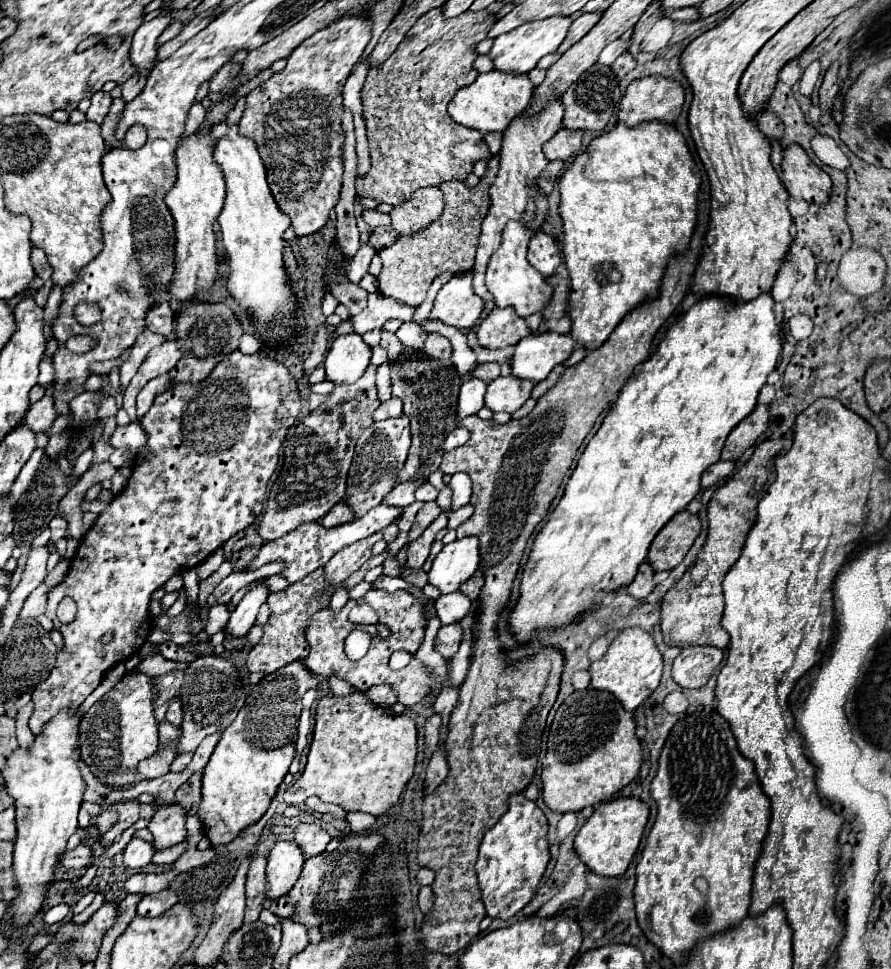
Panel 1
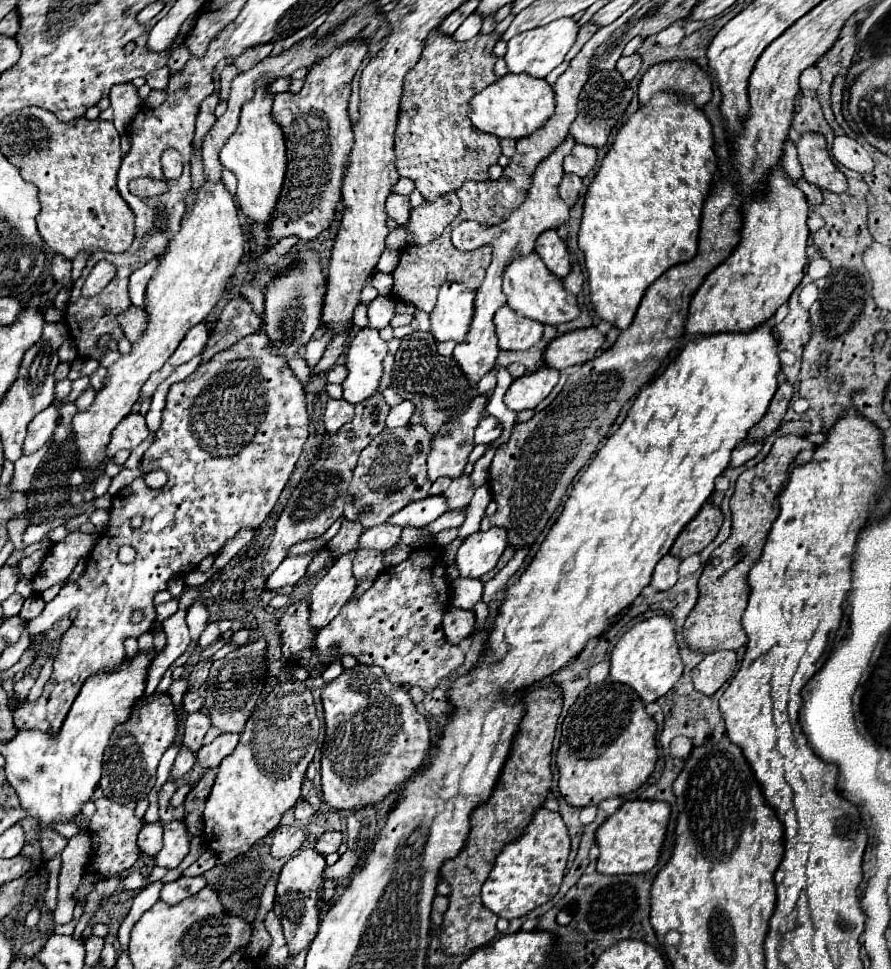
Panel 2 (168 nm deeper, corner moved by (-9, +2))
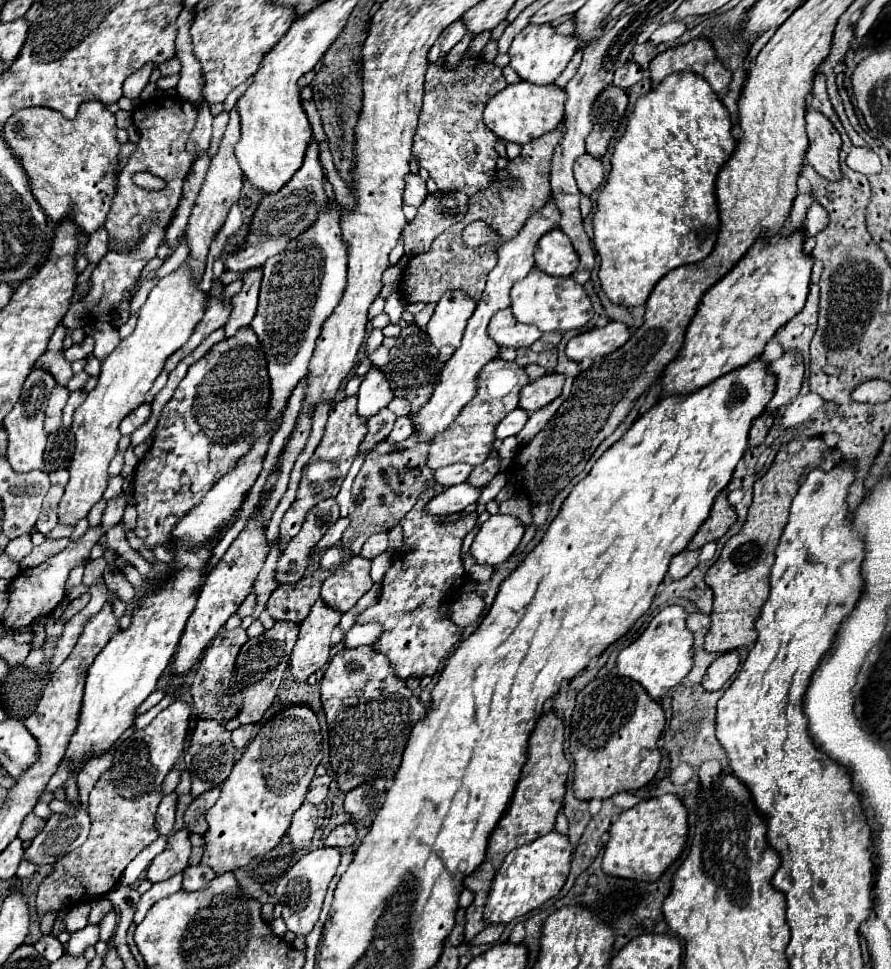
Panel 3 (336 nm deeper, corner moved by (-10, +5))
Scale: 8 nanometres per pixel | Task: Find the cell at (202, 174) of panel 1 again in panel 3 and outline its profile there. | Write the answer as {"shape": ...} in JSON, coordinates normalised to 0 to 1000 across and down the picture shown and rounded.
{"shape":[[[199,277],[169,299],[165,312],[156,320],[154,338],[145,349],[136,351],[134,357],[116,374],[109,398],[100,405],[98,413],[84,423],[82,429],[80,444],[84,446],[84,469],[77,481],[80,491],[64,526],[66,541],[84,543],[89,537],[98,535],[102,524],[116,514],[122,497],[120,483],[131,469],[136,452],[136,433],[158,415],[163,415],[163,409],[174,390],[181,386],[185,372],[217,345],[217,336],[230,322],[230,312],[232,305],[226,303],[223,293],[217,293],[212,277]]]}

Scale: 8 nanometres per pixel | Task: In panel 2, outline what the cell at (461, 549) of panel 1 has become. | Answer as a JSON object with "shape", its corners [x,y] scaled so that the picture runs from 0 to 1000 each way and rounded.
{"shape":[[[550,544],[548,548],[534,548],[521,556],[512,571],[512,585],[516,595],[539,595],[557,585],[561,573],[568,567],[568,548]]]}

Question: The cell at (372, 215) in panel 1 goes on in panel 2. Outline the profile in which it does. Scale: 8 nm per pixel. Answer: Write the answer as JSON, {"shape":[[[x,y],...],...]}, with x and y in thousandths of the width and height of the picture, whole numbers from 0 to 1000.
{"shape":[[[438,201],[435,207],[433,207],[433,220],[447,232],[453,232],[458,228],[458,222],[460,222],[458,203],[453,203],[453,201]]]}

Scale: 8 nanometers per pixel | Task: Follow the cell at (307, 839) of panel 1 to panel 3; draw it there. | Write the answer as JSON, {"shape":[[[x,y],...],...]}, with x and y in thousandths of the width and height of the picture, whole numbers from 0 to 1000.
{"shape":[[[394,848],[378,852],[365,867],[365,873],[376,873],[376,875],[387,875],[387,873],[396,873],[398,869],[398,852]]]}

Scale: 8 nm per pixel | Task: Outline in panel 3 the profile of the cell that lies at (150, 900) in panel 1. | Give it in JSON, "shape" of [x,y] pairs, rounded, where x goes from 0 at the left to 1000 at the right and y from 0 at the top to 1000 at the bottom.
{"shape":[[[228,892],[212,894],[205,900],[205,918],[219,921],[219,918],[228,916],[230,912],[235,912],[239,906],[241,906],[241,900],[235,898],[235,894],[228,894]]]}

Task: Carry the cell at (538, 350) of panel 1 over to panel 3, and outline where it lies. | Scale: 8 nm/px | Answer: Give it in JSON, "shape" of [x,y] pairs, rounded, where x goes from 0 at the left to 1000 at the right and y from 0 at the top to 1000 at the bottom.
{"shape":[[[684,332],[677,338],[666,338],[657,345],[641,349],[634,359],[634,365],[648,374],[652,374],[654,369],[681,367],[681,365],[695,361],[706,349],[708,349],[708,341],[704,334]]]}

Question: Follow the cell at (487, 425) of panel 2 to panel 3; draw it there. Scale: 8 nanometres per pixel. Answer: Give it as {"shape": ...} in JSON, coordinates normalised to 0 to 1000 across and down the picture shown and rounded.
{"shape":[[[585,421],[576,423],[574,427],[569,427],[569,429],[560,436],[560,440],[558,440],[558,444],[556,444],[556,450],[558,450],[560,454],[567,454],[567,452],[571,452],[571,450],[580,450],[580,448],[587,444],[587,440],[591,438],[594,429],[596,429],[596,427],[589,425],[589,423],[585,423]]]}

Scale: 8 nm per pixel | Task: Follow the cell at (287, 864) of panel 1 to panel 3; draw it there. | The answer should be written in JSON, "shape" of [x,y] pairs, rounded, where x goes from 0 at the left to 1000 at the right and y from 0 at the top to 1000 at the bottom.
{"shape":[[[358,875],[340,883],[333,892],[324,896],[324,900],[313,908],[311,914],[311,927],[318,935],[318,949],[322,954],[322,960],[336,964],[347,964],[358,949],[363,927],[367,923],[367,914],[371,906],[376,904],[376,898],[383,890],[383,877],[378,875]]]}

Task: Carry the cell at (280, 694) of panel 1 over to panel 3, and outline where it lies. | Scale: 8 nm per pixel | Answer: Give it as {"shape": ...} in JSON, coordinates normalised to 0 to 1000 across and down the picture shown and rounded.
{"shape":[[[345,729],[318,731],[306,743],[302,743],[288,757],[288,762],[277,770],[270,784],[266,784],[262,797],[248,811],[248,821],[244,830],[232,840],[235,857],[230,859],[230,881],[226,892],[237,894],[241,902],[253,902],[257,898],[279,892],[284,885],[306,877],[327,852],[329,840],[342,826],[347,809],[354,801],[354,793],[363,782],[360,776],[360,753],[356,739]]]}

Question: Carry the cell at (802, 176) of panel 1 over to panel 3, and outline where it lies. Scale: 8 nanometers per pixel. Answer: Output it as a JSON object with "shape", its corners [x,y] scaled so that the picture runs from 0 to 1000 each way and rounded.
{"shape":[[[906,116],[906,138],[908,138],[908,155],[906,167],[928,186],[942,186],[942,155],[944,140],[937,130],[921,116]]]}

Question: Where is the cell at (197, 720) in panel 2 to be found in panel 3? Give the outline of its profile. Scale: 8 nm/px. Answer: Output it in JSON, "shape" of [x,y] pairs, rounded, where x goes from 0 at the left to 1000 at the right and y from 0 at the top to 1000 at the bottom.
{"shape":[[[223,743],[212,768],[214,770],[208,776],[208,793],[212,795],[214,805],[217,805],[214,819],[217,819],[217,824],[221,824],[223,819],[228,819],[241,811],[248,811],[253,807],[253,803],[259,799],[259,795],[264,791],[266,774],[259,768],[259,755],[253,753],[241,743]]]}

